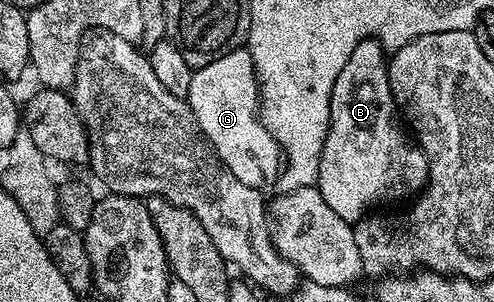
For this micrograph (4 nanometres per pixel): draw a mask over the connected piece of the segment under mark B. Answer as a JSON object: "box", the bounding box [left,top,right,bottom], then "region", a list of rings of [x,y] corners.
{"box":[315,39,428,223],"region":[[[375,39],[360,41],[358,47],[354,47],[351,52],[350,59],[346,59],[346,67],[338,71],[338,79],[332,88],[330,123],[318,163],[315,186],[320,190],[322,199],[326,199],[327,205],[333,209],[334,215],[346,222],[355,223],[360,218],[369,216],[375,210],[372,209],[375,205],[380,205],[383,201],[400,201],[411,193],[419,194],[427,183],[428,154],[410,140],[402,124],[402,117],[388,82],[386,50]]]}

